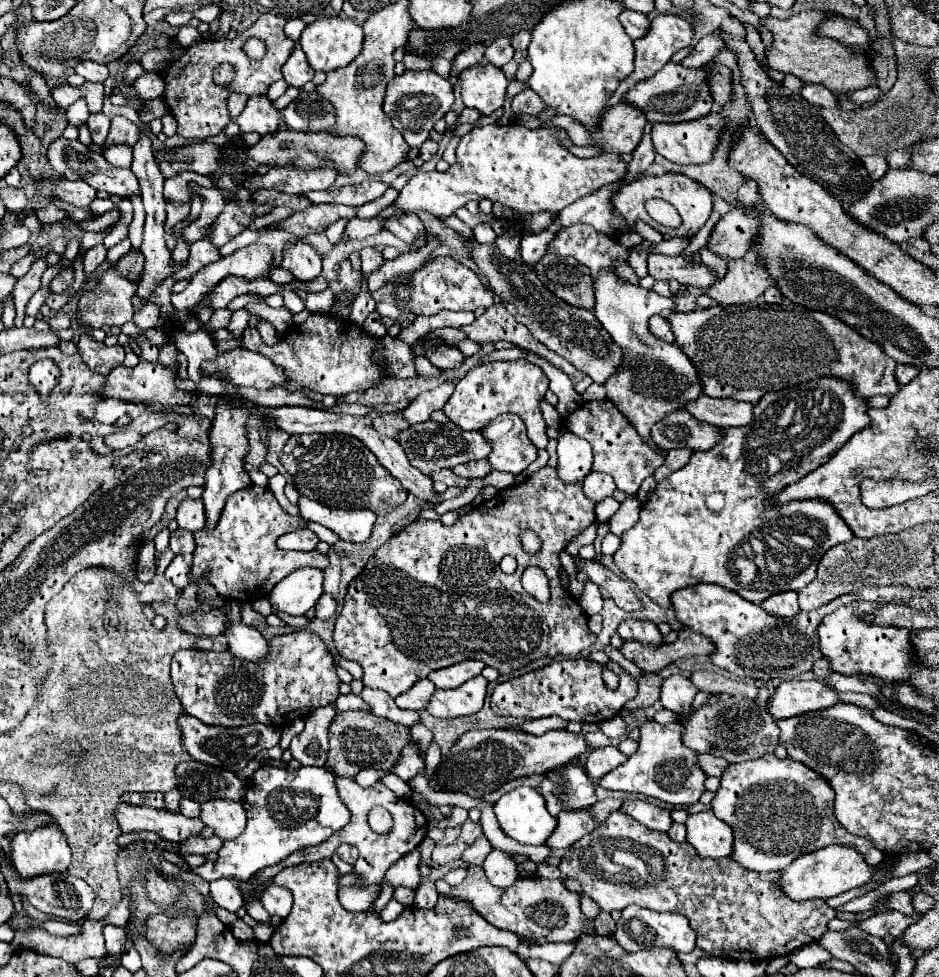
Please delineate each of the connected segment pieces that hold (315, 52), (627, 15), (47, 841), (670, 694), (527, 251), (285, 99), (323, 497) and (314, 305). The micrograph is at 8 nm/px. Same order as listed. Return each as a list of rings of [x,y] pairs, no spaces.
[[[318,17],[314,23],[306,25],[306,29],[300,35],[300,47],[304,49],[308,63],[316,71],[332,71],[338,67],[346,67],[360,53],[362,41],[362,27],[356,21],[344,17]]]
[[[624,9],[620,13],[620,23],[622,23],[622,27],[626,29],[626,33],[632,39],[638,39],[638,37],[642,37],[646,33],[646,29],[650,25],[650,19],[644,13],[638,13],[638,11],[632,11],[632,9]]]
[[[56,823],[36,831],[20,831],[10,841],[14,867],[22,877],[34,877],[52,871],[66,871],[70,865],[70,847],[64,831]]]
[[[672,675],[672,677],[664,679],[664,683],[662,683],[660,703],[664,709],[684,713],[690,709],[696,693],[698,693],[698,689],[694,687],[694,683],[688,677]]]
[[[542,231],[540,235],[532,235],[532,233],[524,235],[520,239],[520,259],[524,263],[528,263],[528,267],[534,267],[540,261],[540,257],[546,253],[546,247],[552,237],[554,237],[552,231],[548,231],[548,233]]]
[[[288,87],[286,92],[280,96],[273,104],[277,109],[283,109],[288,106],[294,99],[297,99],[299,95],[299,89],[294,87]]]
[[[292,435],[280,461],[304,497],[332,509],[370,509],[376,515],[388,515],[408,497],[404,487],[380,467],[376,455],[348,435]]]
[[[331,289],[323,292],[308,294],[306,298],[306,309],[311,312],[327,313],[334,303]]]

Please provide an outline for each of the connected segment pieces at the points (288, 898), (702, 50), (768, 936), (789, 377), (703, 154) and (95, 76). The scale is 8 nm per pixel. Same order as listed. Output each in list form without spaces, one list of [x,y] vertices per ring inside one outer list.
[[[268,885],[262,895],[260,895],[260,901],[264,905],[264,909],[270,913],[270,915],[278,915],[278,917],[286,917],[292,909],[292,893],[284,887],[278,887],[278,885]]]
[[[716,29],[716,31],[708,33],[706,37],[702,37],[698,41],[698,45],[692,49],[692,53],[684,59],[686,67],[706,65],[706,63],[710,63],[724,49],[724,41],[718,37],[718,31],[722,31],[722,29]]]
[[[614,811],[594,833],[578,839],[558,867],[564,877],[578,881],[582,891],[604,911],[624,909],[626,905],[634,903],[658,913],[678,913],[688,917],[690,927],[696,931],[696,947],[704,949],[712,957],[722,959],[766,961],[788,955],[802,945],[820,941],[822,933],[826,931],[826,923],[836,917],[836,911],[828,907],[824,899],[800,903],[788,899],[780,883],[782,873],[750,871],[740,867],[732,857],[716,861],[700,859],[690,843],[676,843],[666,833],[650,831],[622,811]]]
[[[792,301],[782,305],[714,305],[694,313],[670,313],[666,317],[676,335],[676,345],[684,349],[696,365],[702,379],[702,391],[710,397],[732,397],[738,401],[758,403],[768,391],[782,391],[790,385],[812,381],[816,377],[836,377],[854,387],[854,395],[868,399],[874,395],[894,395],[900,387],[894,377],[896,361],[886,357],[878,343],[868,341],[844,321],[822,313],[808,311]]]
[[[708,113],[700,119],[688,123],[656,123],[652,127],[652,141],[656,153],[666,157],[672,163],[680,165],[702,165],[714,159],[714,151],[718,149],[722,129],[726,127],[726,117],[720,113]]]
[[[88,61],[88,63],[78,63],[76,69],[74,69],[74,73],[82,75],[86,81],[104,83],[104,79],[108,77],[108,67],[100,65],[100,63],[94,63],[94,61]]]

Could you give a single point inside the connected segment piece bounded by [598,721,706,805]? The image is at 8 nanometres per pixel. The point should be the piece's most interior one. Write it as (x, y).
(661, 752)

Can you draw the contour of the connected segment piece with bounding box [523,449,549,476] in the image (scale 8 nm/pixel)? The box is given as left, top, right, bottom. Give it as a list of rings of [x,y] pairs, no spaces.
[[[539,449],[537,459],[529,465],[528,469],[526,469],[523,474],[525,476],[532,475],[533,473],[539,471],[542,467],[546,466],[548,460],[549,455],[547,451],[545,449]]]

